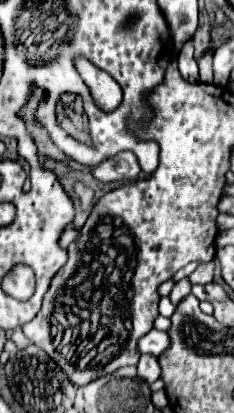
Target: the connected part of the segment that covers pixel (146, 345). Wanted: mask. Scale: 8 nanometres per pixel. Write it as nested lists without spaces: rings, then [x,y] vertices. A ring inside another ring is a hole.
[[[152,329],[148,335],[144,335],[140,341],[138,341],[138,349],[140,353],[150,353],[150,355],[160,355],[164,353],[164,349],[168,349],[170,341],[168,341],[168,333],[166,331],[158,331],[158,329]]]

